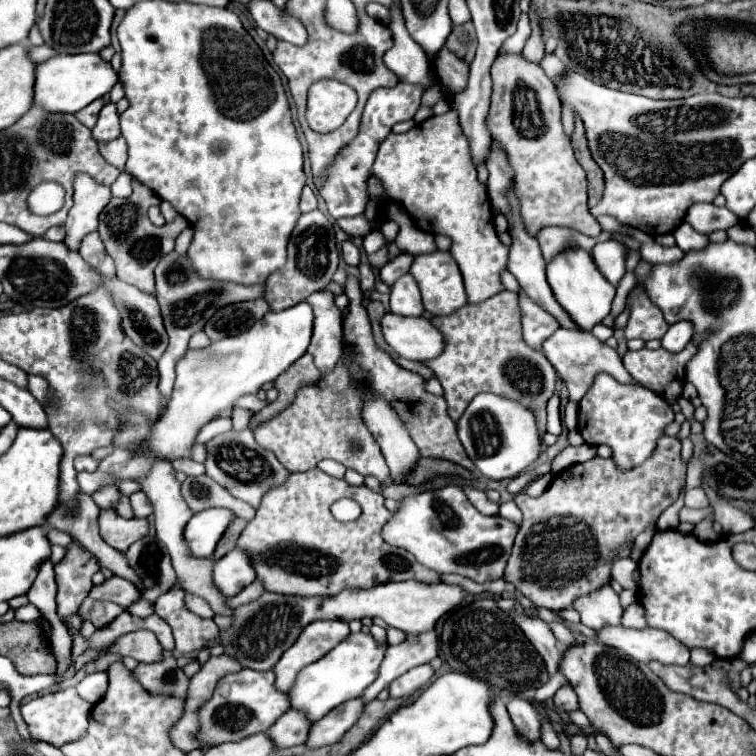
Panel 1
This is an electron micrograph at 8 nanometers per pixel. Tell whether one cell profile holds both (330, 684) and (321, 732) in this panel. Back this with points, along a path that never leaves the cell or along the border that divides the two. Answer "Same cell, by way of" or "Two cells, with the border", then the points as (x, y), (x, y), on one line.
Two cells, with the border (314, 723), (320, 721), (321, 718), (324, 718), (331, 710), (336, 709), (337, 706), (340, 706), (341, 704), (348, 702), (350, 699), (362, 697)

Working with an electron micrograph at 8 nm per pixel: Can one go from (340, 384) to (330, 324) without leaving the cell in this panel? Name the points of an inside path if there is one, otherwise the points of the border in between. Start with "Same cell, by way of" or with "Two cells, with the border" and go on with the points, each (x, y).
Two cells, with the border (323, 376), (328, 375), (328, 373), (332, 373), (332, 371), (336, 369), (337, 364), (341, 360), (343, 360)

